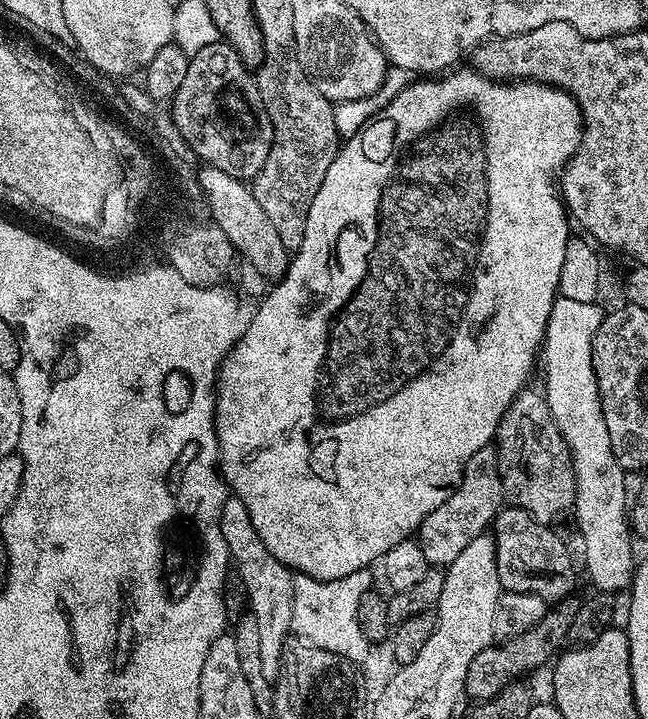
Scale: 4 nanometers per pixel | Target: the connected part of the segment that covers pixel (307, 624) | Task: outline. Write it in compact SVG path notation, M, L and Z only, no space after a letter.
M363 568L337 580L315 580L309 576L293 575L292 632L301 641L330 650L330 654L338 654L349 664L359 666L368 656L370 641L358 627L358 602L362 602L362 594L373 591L372 574L369 569Z

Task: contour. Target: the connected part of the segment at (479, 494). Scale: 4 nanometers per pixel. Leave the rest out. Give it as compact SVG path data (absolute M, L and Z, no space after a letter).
M489 446L476 451L470 457L470 462L466 462L464 477L460 480L460 485L452 491L450 498L434 510L422 522L418 533L420 549L422 554L426 554L429 565L447 566L474 542L474 538L485 535L484 528L493 523L496 519L496 513L500 511L505 503L506 497L502 478L498 470L498 458L496 457L495 447Z

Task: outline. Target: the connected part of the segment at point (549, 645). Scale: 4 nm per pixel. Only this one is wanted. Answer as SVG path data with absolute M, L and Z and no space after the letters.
M565 598L544 615L538 626L530 626L526 634L516 636L512 640L493 642L482 650L482 654L474 654L470 670L466 670L465 693L469 697L472 695L472 700L476 702L494 699L509 683L519 681L524 676L523 672L532 672L535 668L542 667L544 663L547 665L565 647L570 622L574 622L577 607L577 601Z

